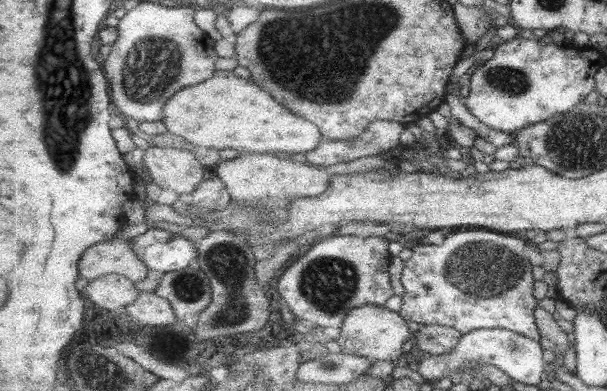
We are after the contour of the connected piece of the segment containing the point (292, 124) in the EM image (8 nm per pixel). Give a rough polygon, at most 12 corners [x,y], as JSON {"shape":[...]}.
{"shape":[[219,70],[167,101],[168,132],[242,153],[315,151],[319,127]]}

